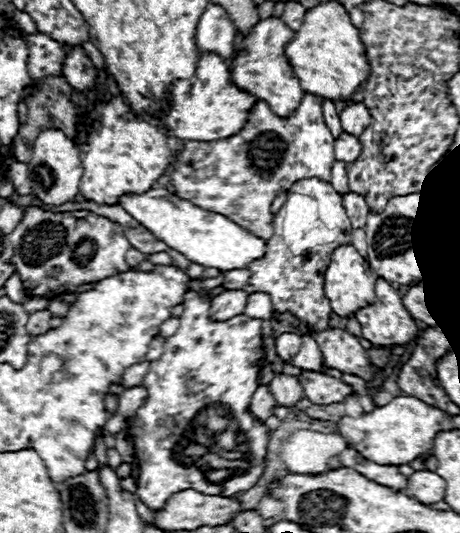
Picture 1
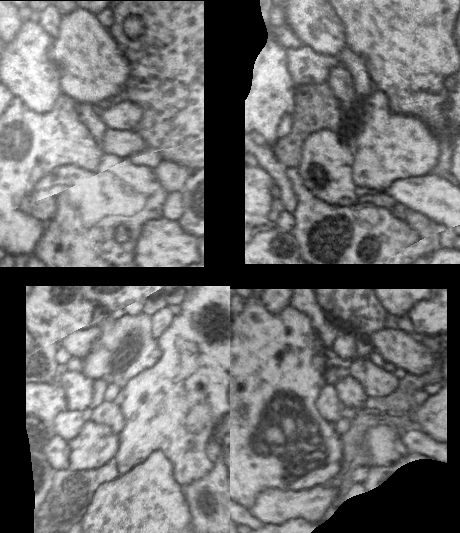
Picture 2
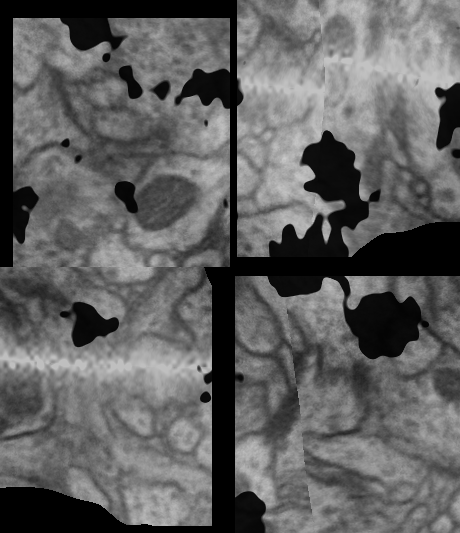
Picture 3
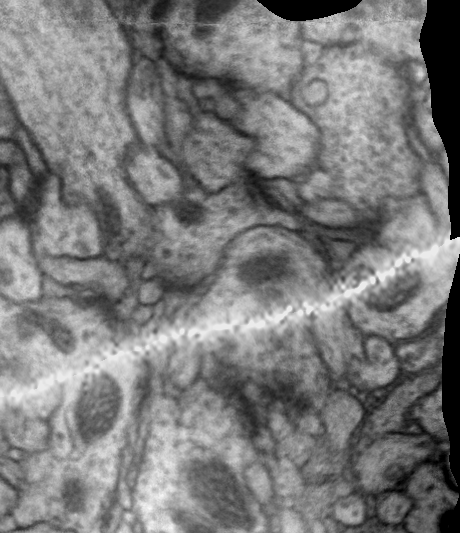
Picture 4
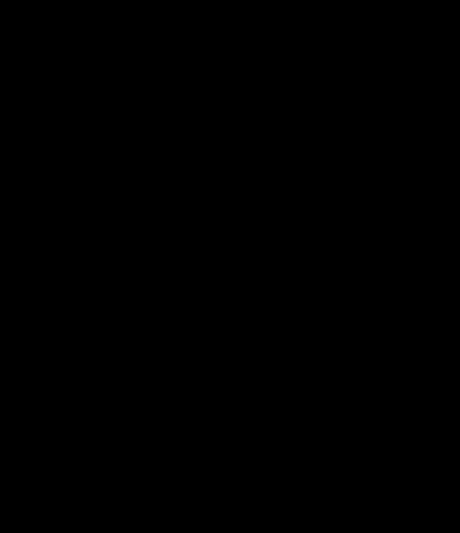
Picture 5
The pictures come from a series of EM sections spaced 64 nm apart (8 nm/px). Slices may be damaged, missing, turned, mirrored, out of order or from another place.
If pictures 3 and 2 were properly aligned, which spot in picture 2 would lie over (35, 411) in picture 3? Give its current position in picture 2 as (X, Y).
(322, 461)

